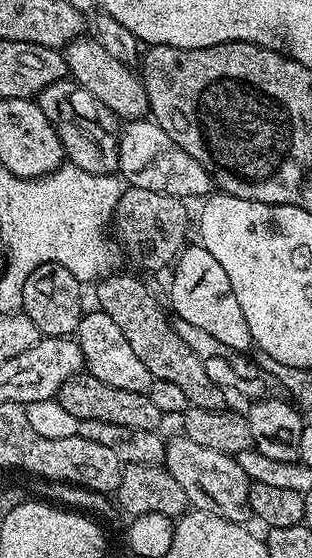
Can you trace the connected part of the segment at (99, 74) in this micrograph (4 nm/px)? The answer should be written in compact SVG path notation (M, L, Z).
M81 37L63 48L64 59L68 63L68 74L79 86L85 87L106 109L110 109L121 120L131 121L142 119L149 114L148 94L144 88L143 78L132 72L133 68L127 63L110 57L106 49L97 43L95 38Z

